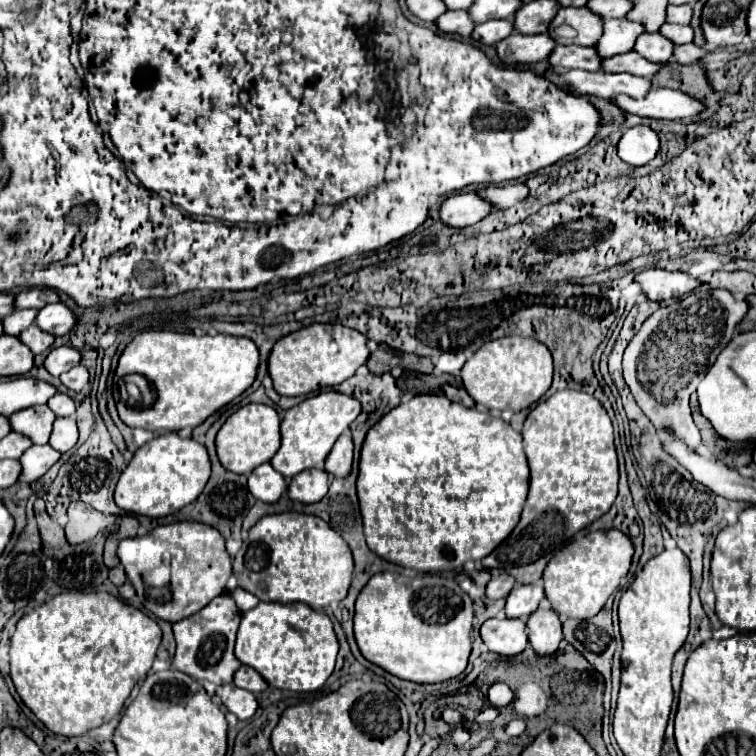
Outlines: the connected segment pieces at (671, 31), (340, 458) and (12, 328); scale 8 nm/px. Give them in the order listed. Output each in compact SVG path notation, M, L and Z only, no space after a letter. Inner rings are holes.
M664 24L660 28L660 34L670 38L676 44L688 44L694 42L694 30L692 26L678 26L678 24Z
M342 434L340 442L336 442L336 446L332 448L332 454L328 454L328 462L326 462L326 472L330 474L330 478L346 478L352 470L352 436L350 434Z
M16 310L4 318L4 332L18 336L24 328L34 324L34 320L36 320L36 310Z

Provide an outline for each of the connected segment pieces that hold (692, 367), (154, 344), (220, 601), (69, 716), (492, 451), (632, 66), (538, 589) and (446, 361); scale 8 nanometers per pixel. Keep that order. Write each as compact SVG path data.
M698 290L698 292L690 294L688 298L684 298L680 302L672 302L668 308L654 312L642 324L640 332L632 338L632 342L628 344L628 348L624 352L624 360L622 360L624 380L630 388L636 404L640 406L640 410L650 418L650 422L654 424L654 428L658 432L664 430L664 426L668 426L668 430L672 430L672 434L676 434L690 450L700 450L700 446L702 446L700 432L698 432L698 428L692 420L692 412L690 412L690 396L692 396L692 392L696 392L698 384L706 376L708 368L714 364L716 356L730 342L734 328L744 318L746 310L748 310L748 304L744 300L734 300L734 296L726 290Z
M147 330L122 352L114 374L118 414L130 428L196 428L216 410L248 390L258 374L258 346L244 336L194 336L173 330Z
M230 594L214 598L204 610L192 614L192 618L176 622L174 624L176 654L172 660L174 666L196 680L208 680L212 684L230 684L234 672L240 668L240 660L234 656L238 624L240 624L240 610Z
M67 590L20 618L10 646L10 678L22 702L54 734L82 736L120 714L138 678L152 668L160 646L160 626L138 608L97 590Z
M420 394L414 396L410 402L396 406L376 426L372 426L362 446L360 474L358 474L358 500L364 522L364 534L370 550L388 562L396 562L406 568L414 568L420 572L440 572L440 570L458 570L468 560L482 560L484 554L490 554L500 542L504 542L504 538L508 538L508 534L516 528L516 522L520 520L520 510L524 508L524 498L528 494L528 478L530 478L528 460L522 450L522 434L510 426L515 414L510 408L502 412L488 410L486 406L476 402L473 407L464 408L462 404L450 402L444 395Z
M626 52L626 54L618 54L612 58L604 58L604 70L606 72L628 72L634 76L644 76L644 78L652 78L660 72L660 68L664 68L664 64L660 62L648 62L646 58L640 58L640 54Z
M528 584L516 586L506 598L506 616L508 618L528 618L544 598L544 586Z
M442 354L440 358L438 358L438 362L434 365L433 375L440 374L458 374L460 370L462 370L462 366L464 366L464 362L466 362L466 356L464 354Z

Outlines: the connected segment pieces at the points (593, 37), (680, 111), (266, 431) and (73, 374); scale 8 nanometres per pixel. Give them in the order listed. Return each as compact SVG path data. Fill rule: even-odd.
M586 6L582 8L560 8L556 18L550 24L550 34L554 36L554 40L558 44L578 44L578 46L596 46L596 42L600 42L600 34L602 34L602 20L598 14L594 14L592 10L588 10ZM562 24L570 24L572 28L578 30L576 38L558 38L554 34L554 28L562 26Z
M656 88L648 92L648 96L642 100L634 100L630 96L618 94L614 96L614 102L624 112L636 116L648 116L648 118L662 118L662 120L692 118L706 110L704 100L698 100L682 90L670 90L670 88Z
M246 404L236 410L220 428L216 436L216 452L220 464L236 474L250 474L256 466L272 460L280 448L280 416L266 404Z
M74 366L70 372L62 374L60 380L62 380L62 384L64 384L66 388L70 388L70 390L74 390L74 392L80 392L80 390L88 384L90 374L88 374L88 370L86 370L84 366Z

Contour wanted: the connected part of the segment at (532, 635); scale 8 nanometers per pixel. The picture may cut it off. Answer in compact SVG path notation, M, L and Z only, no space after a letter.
M536 610L528 618L526 628L528 628L528 640L532 642L538 654L546 656L558 650L562 642L562 624L554 610Z

